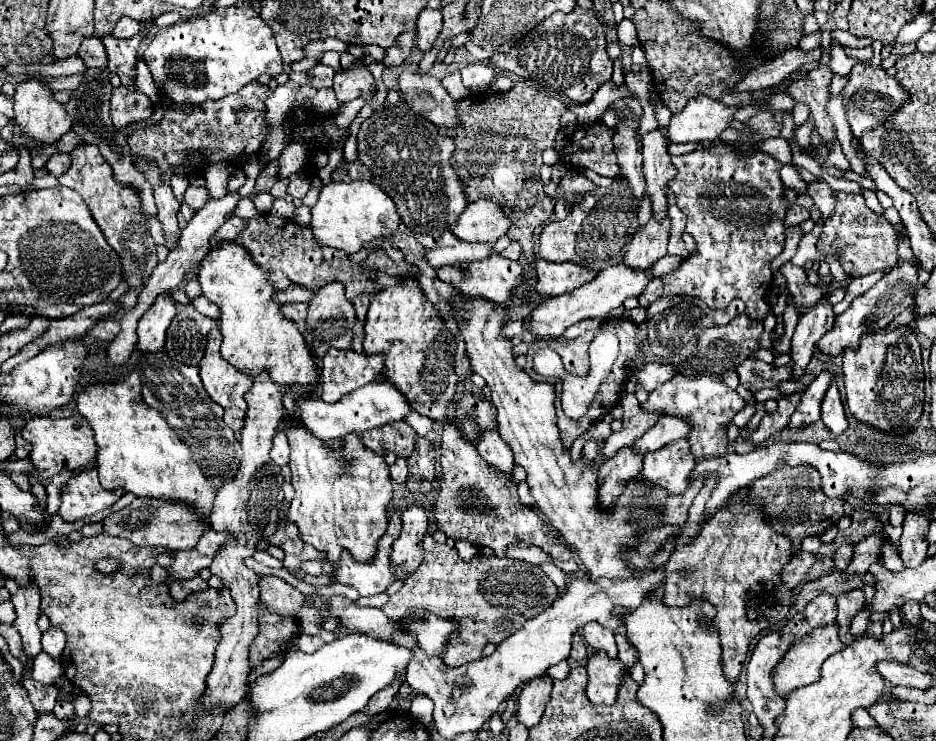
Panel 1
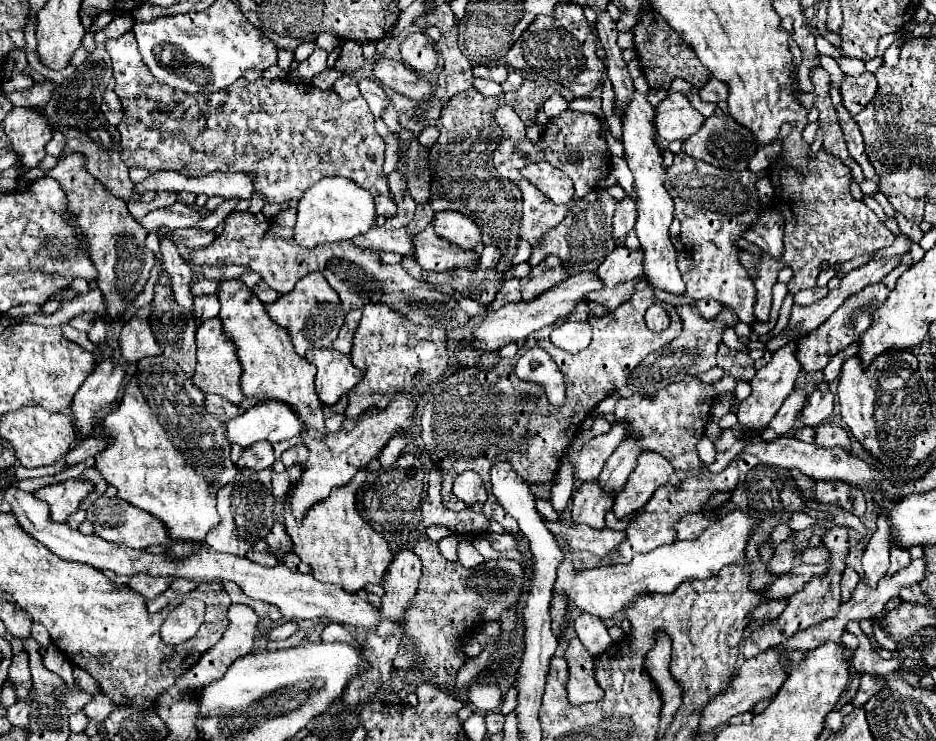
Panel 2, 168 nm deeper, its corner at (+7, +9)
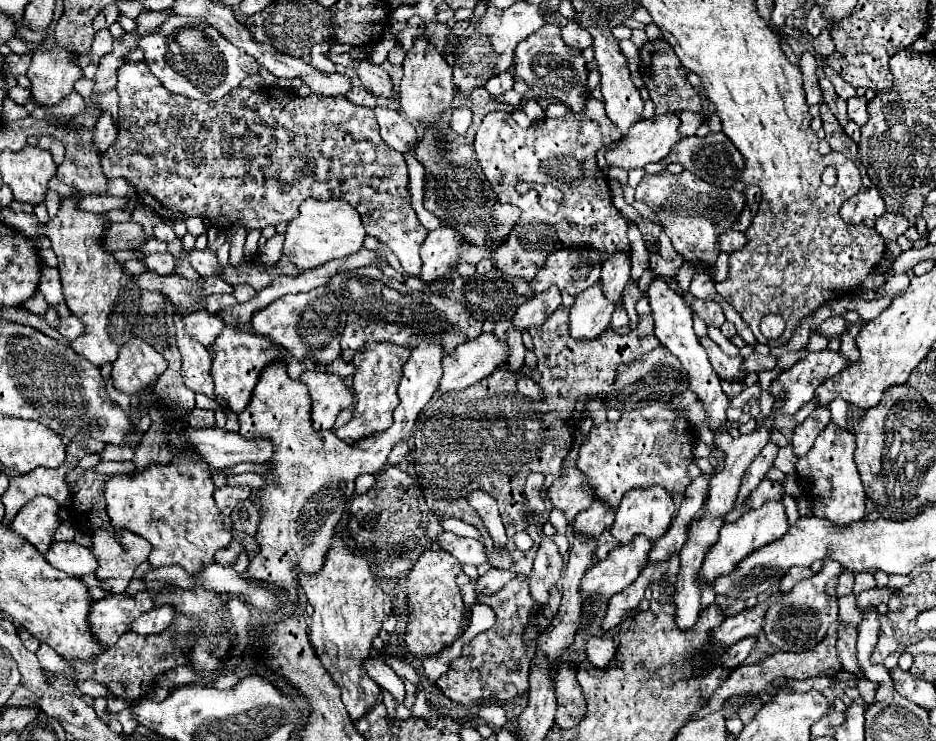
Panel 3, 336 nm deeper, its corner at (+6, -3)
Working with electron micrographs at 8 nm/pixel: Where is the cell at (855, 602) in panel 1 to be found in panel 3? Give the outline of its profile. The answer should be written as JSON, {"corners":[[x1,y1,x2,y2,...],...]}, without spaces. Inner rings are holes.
{"corners":[[847,569,839,575,839,583,837,583,837,595,843,597,847,593,851,593,853,589,853,581,855,581,855,575,853,573,847,573]]}

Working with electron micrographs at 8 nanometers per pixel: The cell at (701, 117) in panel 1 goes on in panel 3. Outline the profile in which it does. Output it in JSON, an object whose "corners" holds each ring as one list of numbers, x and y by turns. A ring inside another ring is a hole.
{"corners":[[653,115,651,119,635,123,629,129,629,133,617,141,615,149,607,149,605,159,607,159,607,163,611,167,621,167,625,171,629,171,629,169,643,169,647,163,661,161,663,157,667,157,667,153,671,151,671,145,675,145,675,141,681,139,677,129,679,129,679,117]]}

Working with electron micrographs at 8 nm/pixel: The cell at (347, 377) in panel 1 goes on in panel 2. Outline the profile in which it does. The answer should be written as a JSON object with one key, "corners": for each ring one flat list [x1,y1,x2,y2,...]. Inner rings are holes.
{"corners":[[310,349,306,359,318,367,316,393,326,405,338,401,342,393,348,393,362,379,362,369,352,365,348,355,334,349]]}

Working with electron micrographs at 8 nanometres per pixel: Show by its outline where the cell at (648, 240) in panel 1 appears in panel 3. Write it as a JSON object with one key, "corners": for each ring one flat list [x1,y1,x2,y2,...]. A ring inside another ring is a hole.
{"corners":[[595,283,591,289,585,289,575,297,575,303,569,307,569,333,575,339,597,339,611,323,611,315,617,307,611,305,599,289,599,283]]}

